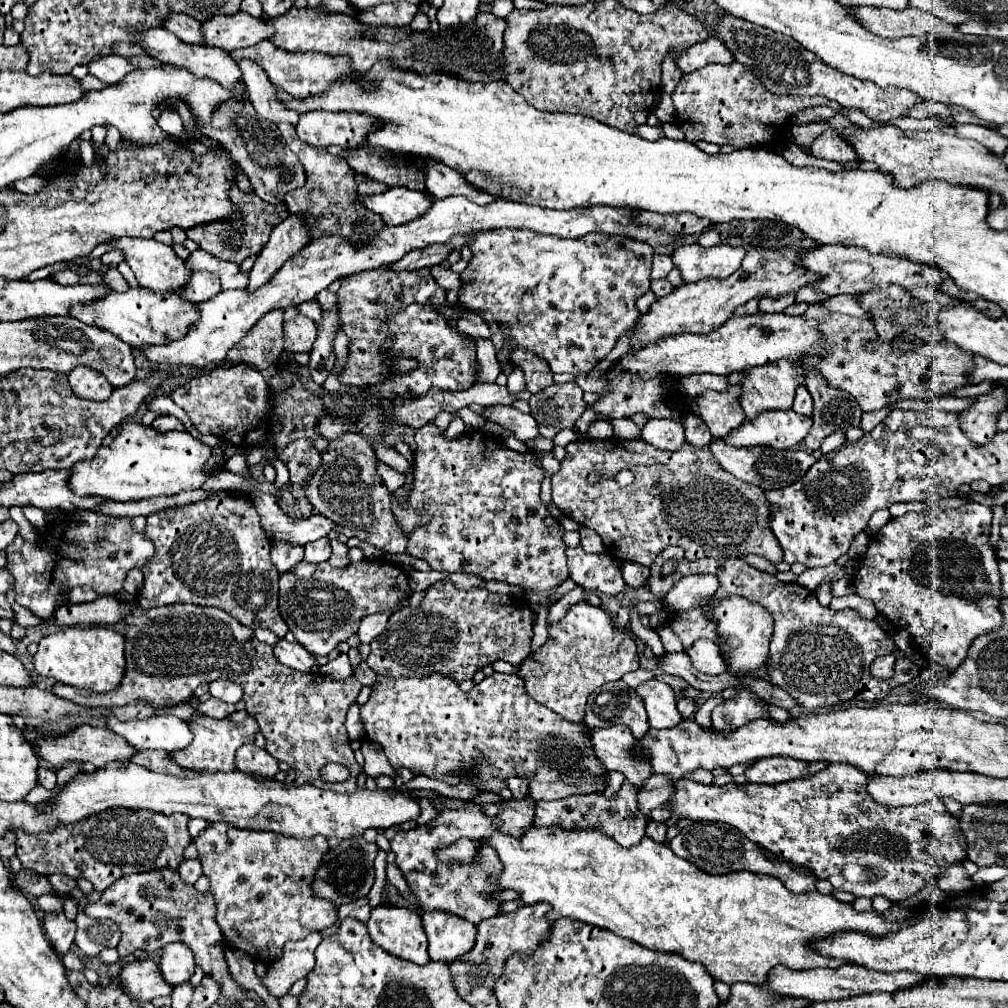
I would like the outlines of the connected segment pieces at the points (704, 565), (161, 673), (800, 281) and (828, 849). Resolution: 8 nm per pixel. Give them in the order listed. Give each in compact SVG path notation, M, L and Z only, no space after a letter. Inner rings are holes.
M669 546L657 556L657 560L651 564L651 576L647 578L645 588L649 588L657 596L667 596L675 582L689 574L713 574L719 578L719 590L715 592L713 600L719 602L729 596L743 596L747 600L759 602L773 616L775 628L769 644L767 664L765 668L761 666L755 674L787 690L799 702L799 706L807 710L837 706L845 700L883 700L895 686L907 684L919 674L919 668L911 660L897 658L893 678L879 680L871 676L871 662L877 656L893 654L897 646L893 638L875 620L863 618L857 610L849 608L835 612L827 606L821 606L815 592L799 584L779 582L775 576L749 566L743 558L703 558L695 562L683 560L683 568L679 568L667 578L659 578L663 562L673 554L683 554L683 550L677 546Z
M171 604L149 610L141 608L125 618L125 624L127 666L121 684L113 692L97 694L67 684L55 684L53 692L89 708L127 706L139 700L151 706L171 706L185 702L197 686L209 684L215 678L227 678L241 684L247 710L259 722L261 734L267 740L265 750L279 762L295 768L297 782L309 782L335 792L353 792L357 788L361 766L353 756L343 724L351 702L355 702L361 690L355 676L337 682L321 674L281 666L273 656L273 648L259 642L251 628L213 606ZM329 762L347 766L349 778L345 782L323 782L319 770Z
M799 240L783 250L753 250L753 254L747 254L743 258L741 268L729 278L683 284L675 288L671 294L657 298L651 304L651 308L645 314L641 314L635 326L631 328L633 336L631 336L629 352L639 352L651 342L659 342L661 338L675 336L675 334L685 334L685 332L709 334L711 330L717 330L723 322L727 322L735 314L737 306L745 304L751 298L777 298L781 294L796 294L809 284L809 278L813 278L813 274L805 274L801 266L795 266L797 258L793 258L793 254L797 254L797 250L805 250L813 246L817 246L813 240Z
M831 764L821 772L773 786L757 786L749 782L741 786L733 782L715 786L681 778L673 784L669 812L677 818L727 822L741 830L751 842L763 846L785 862L805 866L817 874L819 880L829 880L835 890L843 890L853 896L883 896L891 902L903 902L923 886L933 884L933 878L941 876L951 864L963 862L967 858L965 836L957 826L957 818L945 808L941 800L901 808L877 806L877 802L869 802L869 796L865 794L867 780L869 775L863 770L853 770L851 766L841 764Z

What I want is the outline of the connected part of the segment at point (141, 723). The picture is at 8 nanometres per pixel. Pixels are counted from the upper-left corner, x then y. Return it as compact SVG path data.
M107 716L107 728L113 730L115 734L119 734L121 738L125 738L137 750L159 748L159 750L173 752L173 750L183 750L193 740L187 722L183 722L175 716L151 716L151 718L145 718L145 720L127 720L127 722L121 722L119 718Z

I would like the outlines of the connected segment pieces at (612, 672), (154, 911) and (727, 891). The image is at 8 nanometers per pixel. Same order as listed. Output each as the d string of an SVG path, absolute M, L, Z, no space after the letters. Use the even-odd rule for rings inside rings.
M589 602L569 606L565 618L557 624L547 624L547 630L547 642L517 664L517 676L525 682L525 690L531 698L555 710L569 722L579 724L585 720L585 704L595 688L639 668L635 640L613 628L609 614Z
M161 868L161 870L123 876L103 892L101 900L89 904L85 912L93 918L109 918L119 926L121 940L117 952L121 958L133 954L135 950L157 952L165 944L183 942L191 948L195 964L201 966L203 972L219 984L223 998L243 1000L251 992L239 982L235 982L235 978L229 974L221 928L215 920L217 910L213 894L195 890L193 884L181 880L177 870Z
M531 826L521 838L513 838L509 834L503 834L501 830L485 838L483 842L461 838L447 848L437 848L435 856L443 864L473 864L483 844L491 846L503 864L501 874L497 874L497 886L503 890L515 890L519 894L519 900L523 900L525 904L551 904L551 910L545 914L549 922L555 922L561 916L569 916L593 926L613 930L615 934L631 938L659 952L675 952L689 962L699 962L713 978L723 980L727 984L757 984L777 964L785 964L791 970L809 970L821 966L837 968L841 966L839 960L819 956L807 950L807 944L813 938L829 936L839 930L859 930L871 936L883 936L899 928L899 924L883 920L873 910L855 912L851 904L839 902L835 896L825 896L819 892L793 894L785 890L781 880L765 874L733 872L727 876L711 876L693 866L691 862L675 856L669 846L659 844L649 836L645 836L637 846L623 848L597 828L563 830L559 826Z

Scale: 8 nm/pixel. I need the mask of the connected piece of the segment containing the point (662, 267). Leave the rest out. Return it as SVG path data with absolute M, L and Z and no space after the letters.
M655 254L653 258L653 270L651 270L651 278L653 280L659 280L659 278L665 278L669 274L669 270L673 268L673 262L669 256L659 256Z

